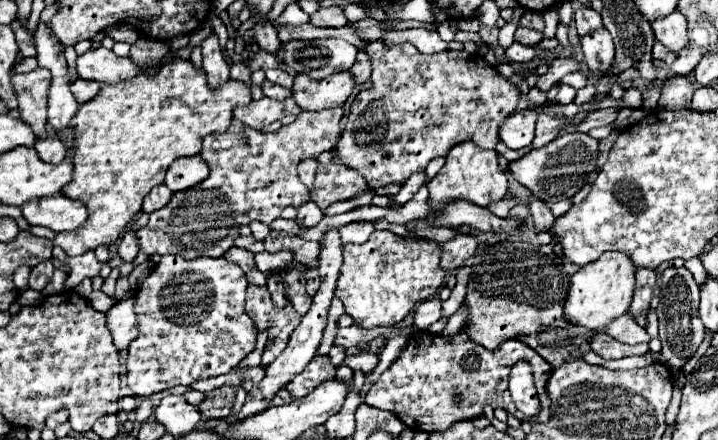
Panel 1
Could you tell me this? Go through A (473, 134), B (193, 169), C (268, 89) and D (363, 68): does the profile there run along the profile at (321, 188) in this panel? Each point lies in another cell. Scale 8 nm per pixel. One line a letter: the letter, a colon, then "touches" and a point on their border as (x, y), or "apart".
A: touches (356, 171)
B: apart
C: apart
D: apart

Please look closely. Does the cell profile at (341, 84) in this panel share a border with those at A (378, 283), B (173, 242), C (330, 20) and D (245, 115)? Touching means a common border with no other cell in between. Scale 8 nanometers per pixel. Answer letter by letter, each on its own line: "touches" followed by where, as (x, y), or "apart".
A: apart
B: touches (322, 109)
C: apart
D: touches (296, 103)

